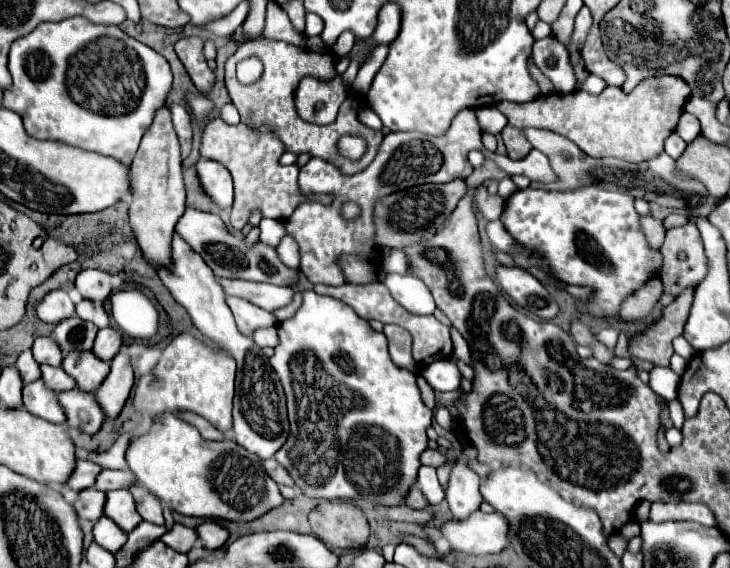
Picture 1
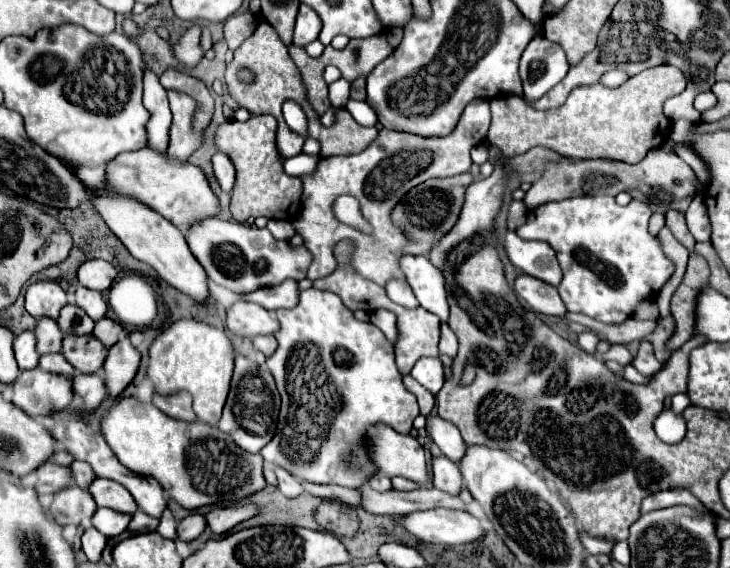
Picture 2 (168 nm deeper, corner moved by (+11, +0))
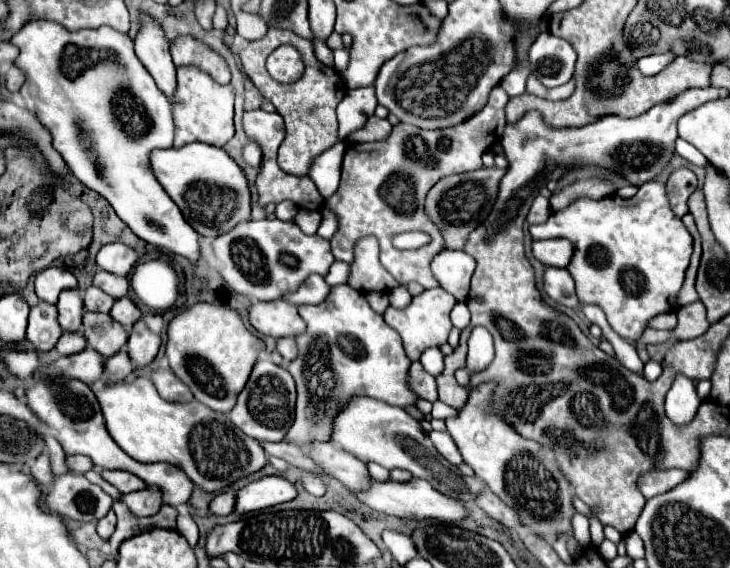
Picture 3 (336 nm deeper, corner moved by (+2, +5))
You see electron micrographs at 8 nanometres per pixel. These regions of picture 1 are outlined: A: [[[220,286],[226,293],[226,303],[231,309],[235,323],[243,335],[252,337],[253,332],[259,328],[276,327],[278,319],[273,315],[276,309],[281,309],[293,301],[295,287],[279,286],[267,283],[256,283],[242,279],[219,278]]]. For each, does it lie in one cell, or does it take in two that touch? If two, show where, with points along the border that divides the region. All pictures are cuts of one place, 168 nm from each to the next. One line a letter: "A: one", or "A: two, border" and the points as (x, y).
A: two, border (226, 296), (233, 295), (245, 298), (272, 312)

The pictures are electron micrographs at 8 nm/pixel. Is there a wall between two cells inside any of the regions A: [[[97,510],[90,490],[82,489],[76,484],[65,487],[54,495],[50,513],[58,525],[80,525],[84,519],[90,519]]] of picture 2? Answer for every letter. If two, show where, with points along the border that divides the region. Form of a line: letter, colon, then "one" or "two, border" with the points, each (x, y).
A: one

